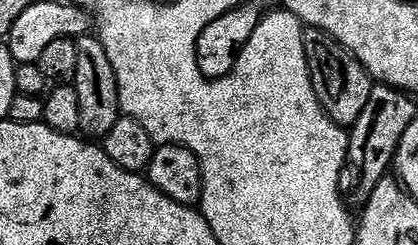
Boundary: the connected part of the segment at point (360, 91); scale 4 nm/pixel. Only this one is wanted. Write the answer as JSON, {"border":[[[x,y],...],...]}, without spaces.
{"border":[[[308,29],[305,41],[307,61],[311,64],[311,79],[317,92],[317,100],[332,122],[344,128],[354,126],[357,116],[361,116],[361,111],[365,108],[367,99],[369,75],[366,68],[340,42],[333,40],[325,32]]]}

